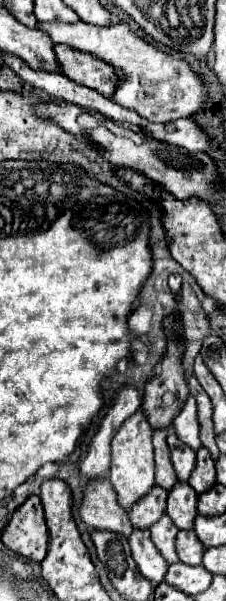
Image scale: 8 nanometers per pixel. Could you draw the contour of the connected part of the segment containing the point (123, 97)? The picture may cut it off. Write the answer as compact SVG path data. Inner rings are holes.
M37 22L37 28L45 34L55 44L67 44L75 50L93 54L95 58L111 64L117 72L117 86L111 96L119 106L135 110L139 116L147 118L149 122L173 122L177 118L189 118L195 114L203 102L207 100L205 86L197 74L191 72L189 64L185 60L177 60L139 36L135 36L127 24L113 24L113 26L93 26L87 22Z

